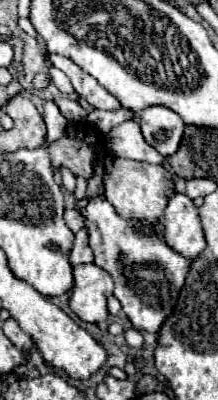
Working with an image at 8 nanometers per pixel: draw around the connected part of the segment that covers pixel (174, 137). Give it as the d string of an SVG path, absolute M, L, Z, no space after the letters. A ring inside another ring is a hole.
M149 106L141 110L139 124L147 144L151 144L161 156L167 158L177 152L185 122L171 108Z

